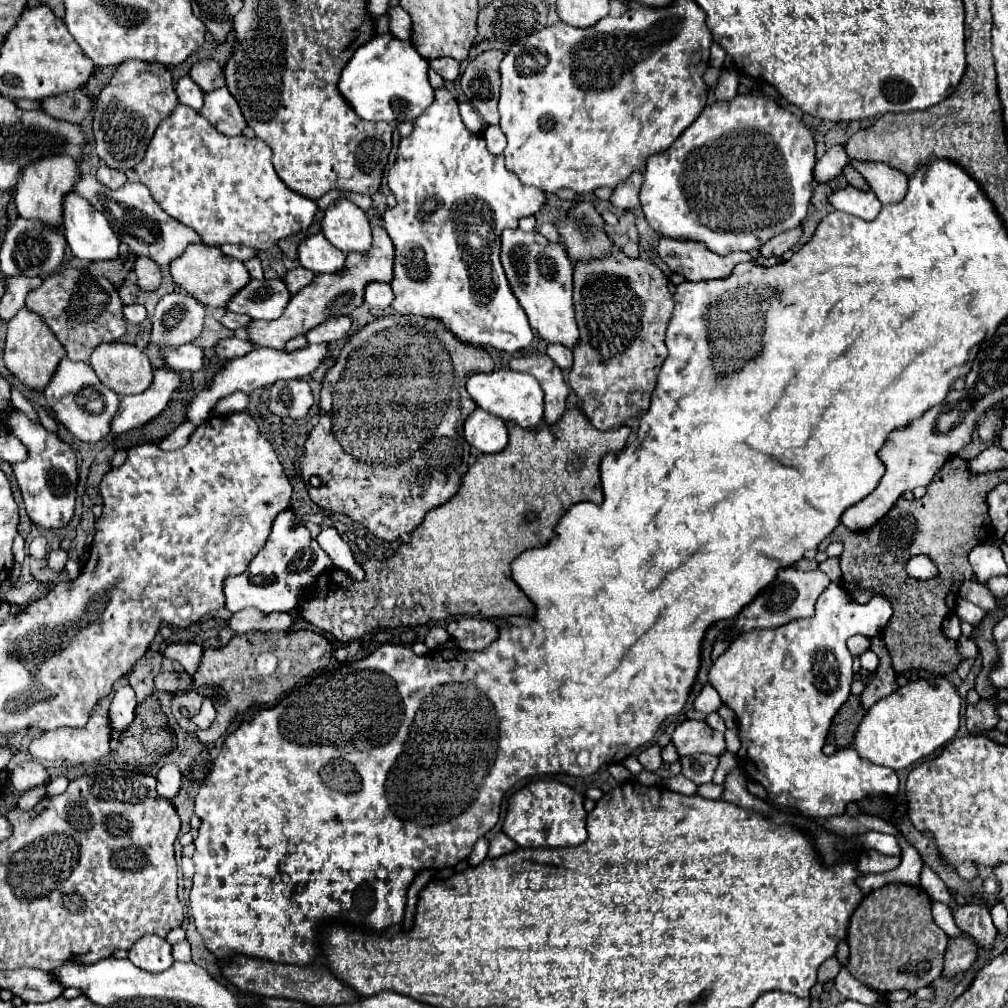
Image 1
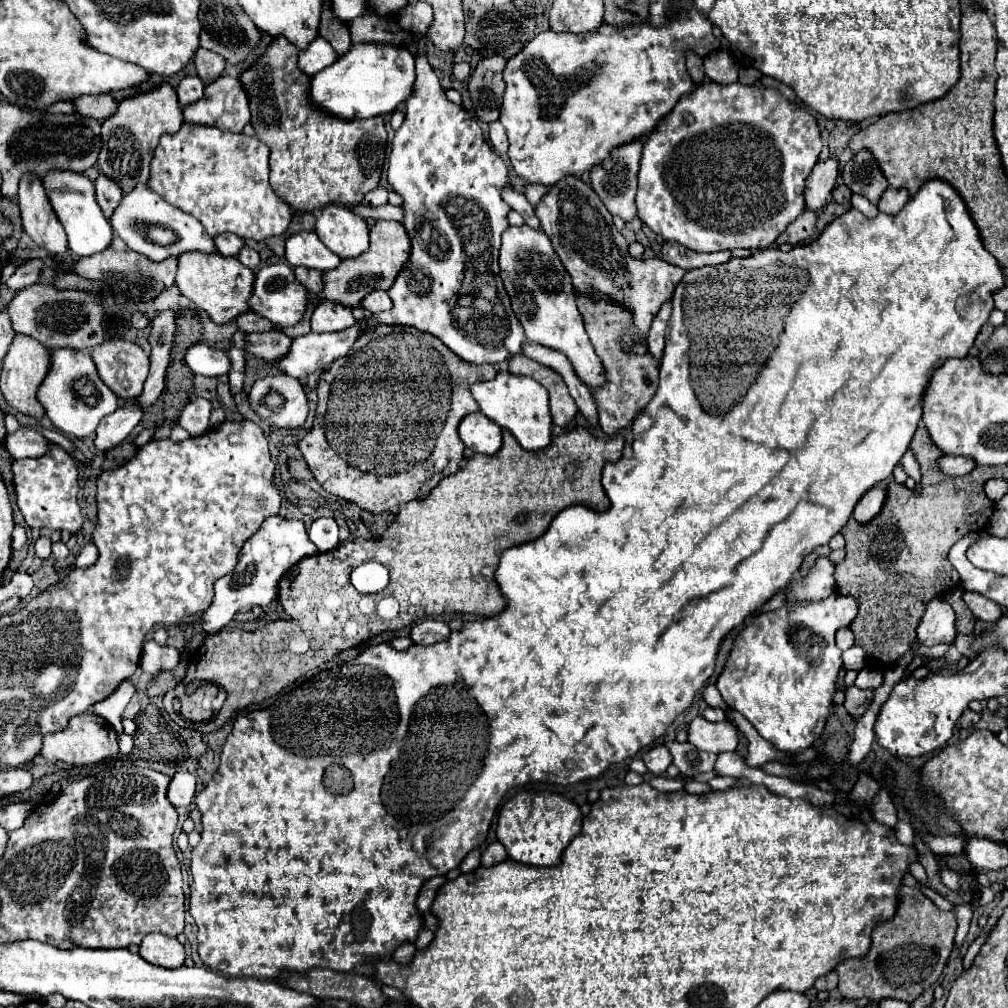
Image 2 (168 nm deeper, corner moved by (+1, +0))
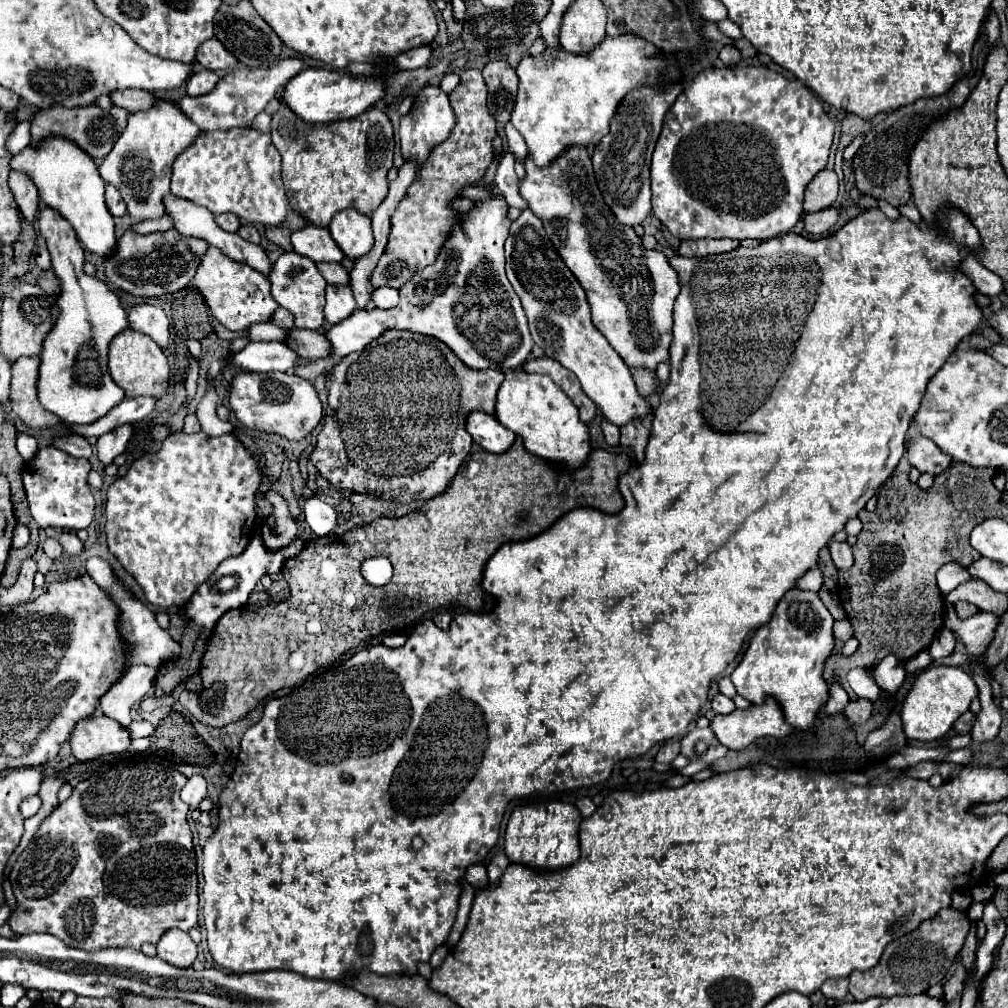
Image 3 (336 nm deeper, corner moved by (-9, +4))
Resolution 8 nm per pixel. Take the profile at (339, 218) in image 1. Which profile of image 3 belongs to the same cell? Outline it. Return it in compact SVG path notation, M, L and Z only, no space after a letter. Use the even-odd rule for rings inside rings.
M347 209L335 215L335 219L329 223L329 231L335 243L349 259L357 259L369 253L375 243L371 231L371 219L367 215L355 213L355 209Z

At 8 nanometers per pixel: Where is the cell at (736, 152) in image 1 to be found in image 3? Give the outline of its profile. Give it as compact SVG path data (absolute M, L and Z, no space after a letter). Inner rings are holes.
M711 67L695 75L689 87L675 99L671 111L663 121L663 131L659 135L657 147L653 151L651 163L651 191L653 191L653 215L671 231L671 235L679 239L771 239L783 233L789 233L795 223L803 217L803 191L813 181L813 177L825 169L829 149L833 143L833 121L825 113L817 95L807 89L799 79L785 79L781 73L771 71L767 67Z

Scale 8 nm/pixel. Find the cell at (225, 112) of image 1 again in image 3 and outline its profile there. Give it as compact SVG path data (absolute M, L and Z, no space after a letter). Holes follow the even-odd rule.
M281 59L273 65L269 65L267 69L263 69L263 67L235 69L229 75L221 77L215 91L211 91L207 95L201 95L201 97L185 95L177 103L177 107L201 131L215 131L215 129L225 131L225 129L231 129L231 127L247 127L255 119L255 115L261 113L265 109L265 105L275 97L275 91L279 91L279 87L283 83L287 83L287 79L291 79L291 75L303 71L303 67L307 67L307 65L299 59Z

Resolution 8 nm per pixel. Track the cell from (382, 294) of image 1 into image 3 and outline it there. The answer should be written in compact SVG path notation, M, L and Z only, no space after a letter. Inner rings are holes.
M377 287L373 291L371 299L373 299L375 307L391 309L391 307L395 307L399 303L399 293L397 293L397 289L391 289L391 287Z

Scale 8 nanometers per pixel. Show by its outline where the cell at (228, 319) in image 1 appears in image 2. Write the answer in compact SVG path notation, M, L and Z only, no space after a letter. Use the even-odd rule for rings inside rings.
M241 313L237 319L235 319L239 331L243 333L259 333L259 331L269 331L273 329L273 323L269 323L267 319L261 319L257 313Z

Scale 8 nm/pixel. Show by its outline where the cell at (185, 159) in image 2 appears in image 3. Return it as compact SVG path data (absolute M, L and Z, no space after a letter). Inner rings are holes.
M253 127L205 131L175 159L171 193L207 207L211 213L233 213L243 223L279 225L289 201L281 181L281 155L271 137Z

